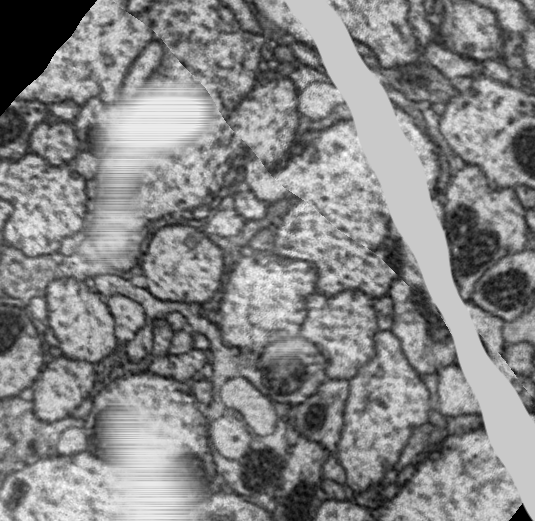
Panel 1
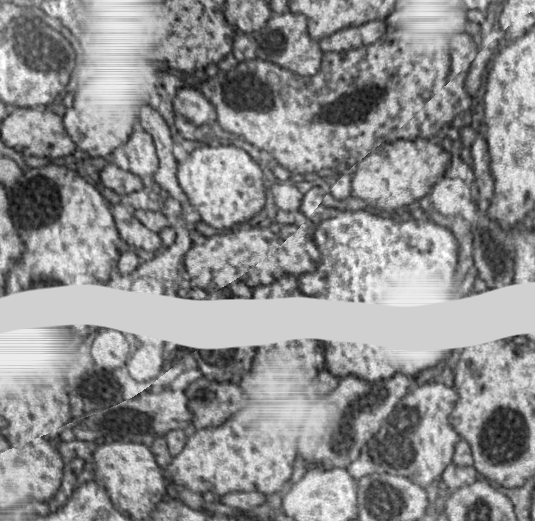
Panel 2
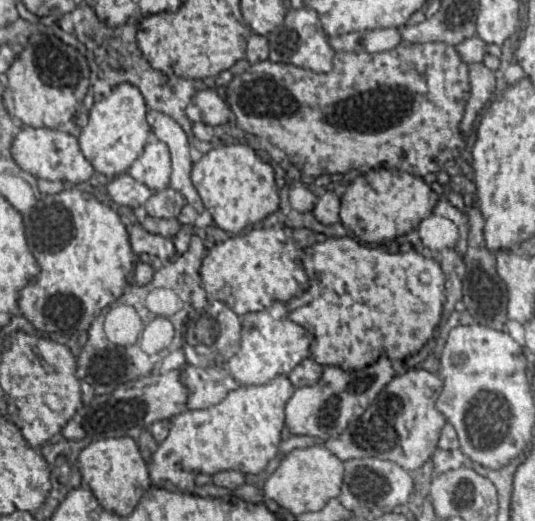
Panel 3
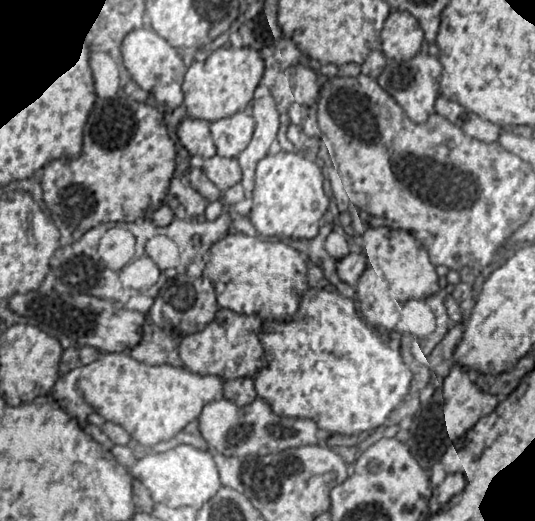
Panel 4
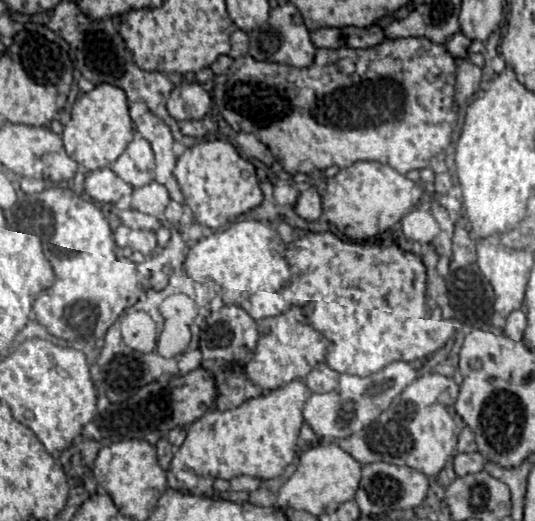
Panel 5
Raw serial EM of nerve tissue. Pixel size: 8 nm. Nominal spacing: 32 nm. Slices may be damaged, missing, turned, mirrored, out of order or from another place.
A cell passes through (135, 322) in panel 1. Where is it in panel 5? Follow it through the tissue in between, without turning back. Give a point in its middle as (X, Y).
(137, 167)

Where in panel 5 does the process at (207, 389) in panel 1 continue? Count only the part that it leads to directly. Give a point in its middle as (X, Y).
(159, 279)

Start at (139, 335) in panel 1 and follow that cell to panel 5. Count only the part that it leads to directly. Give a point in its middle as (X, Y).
(104, 185)

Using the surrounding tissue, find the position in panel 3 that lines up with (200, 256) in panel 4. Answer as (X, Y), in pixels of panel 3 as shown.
(196, 285)

